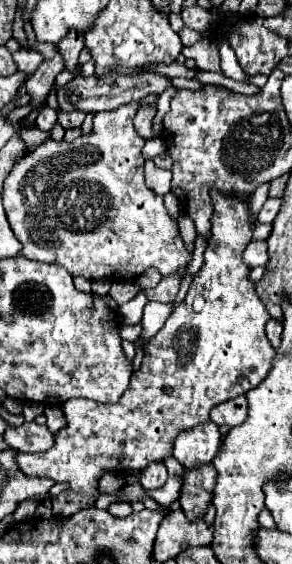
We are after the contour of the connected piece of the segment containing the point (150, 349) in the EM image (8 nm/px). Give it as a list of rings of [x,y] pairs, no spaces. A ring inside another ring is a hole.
[[[210,192],[214,200],[212,216],[212,238],[204,254],[204,264],[194,276],[186,300],[176,306],[166,324],[152,336],[146,344],[146,354],[140,368],[132,374],[128,390],[116,404],[98,404],[88,398],[70,398],[62,404],[66,426],[54,434],[54,446],[38,454],[18,454],[18,468],[26,476],[50,478],[54,482],[68,482],[68,490],[52,498],[52,512],[56,516],[72,516],[84,508],[94,506],[98,494],[100,476],[106,472],[140,472],[152,462],[162,462],[172,456],[174,436],[186,428],[206,424],[210,420],[210,410],[220,402],[238,398],[250,388],[256,388],[272,368],[272,358],[276,350],[266,338],[264,326],[270,318],[262,300],[254,292],[254,284],[248,280],[248,266],[242,262],[242,252],[252,240],[252,228],[256,222],[250,220],[246,200],[236,200]],[[196,300],[202,300],[196,308]]]

